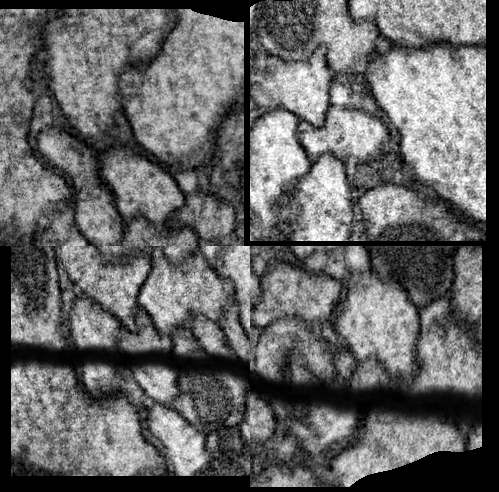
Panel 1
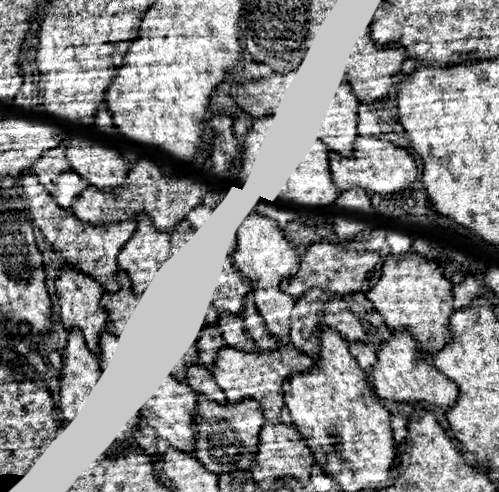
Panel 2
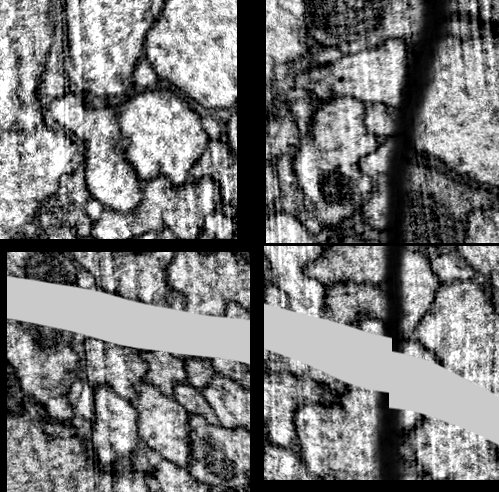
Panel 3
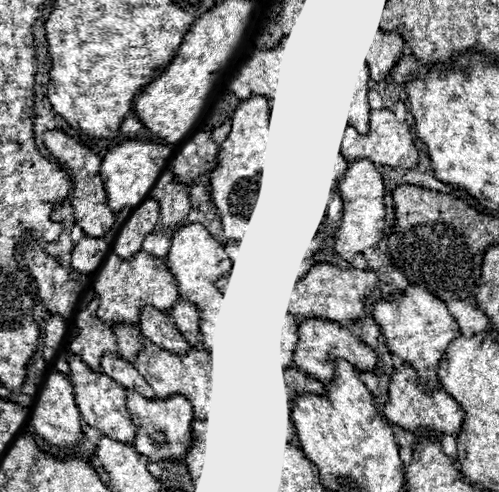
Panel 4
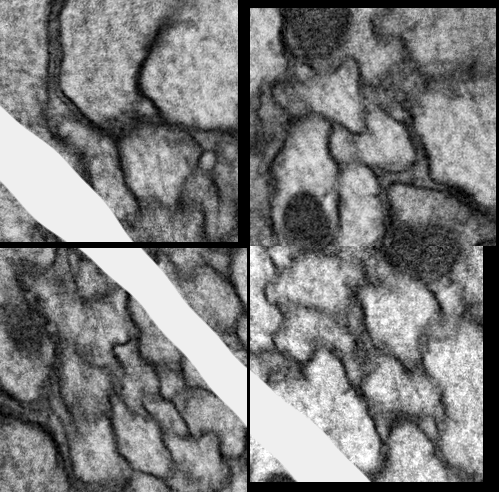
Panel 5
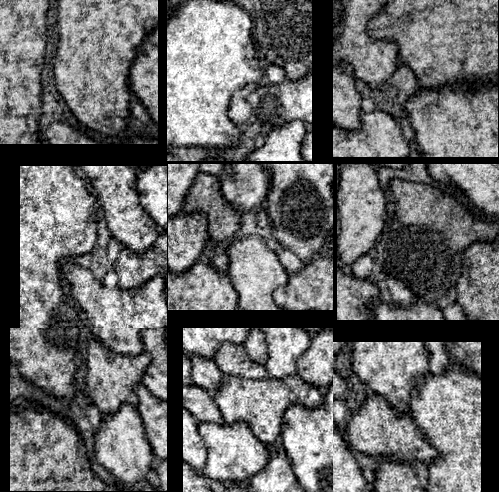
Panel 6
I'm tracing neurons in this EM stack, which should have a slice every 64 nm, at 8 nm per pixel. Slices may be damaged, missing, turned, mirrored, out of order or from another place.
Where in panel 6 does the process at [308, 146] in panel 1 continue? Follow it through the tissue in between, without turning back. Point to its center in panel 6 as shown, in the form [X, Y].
[380, 143]

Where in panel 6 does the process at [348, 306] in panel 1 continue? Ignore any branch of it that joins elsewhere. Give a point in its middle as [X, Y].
[389, 360]

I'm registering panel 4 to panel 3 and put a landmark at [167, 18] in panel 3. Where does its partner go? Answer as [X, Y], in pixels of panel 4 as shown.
[168, 77]

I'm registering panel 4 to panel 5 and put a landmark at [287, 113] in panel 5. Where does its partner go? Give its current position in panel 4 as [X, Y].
[234, 98]

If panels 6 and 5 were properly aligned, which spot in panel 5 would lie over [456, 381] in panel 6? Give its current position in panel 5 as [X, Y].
[471, 344]

